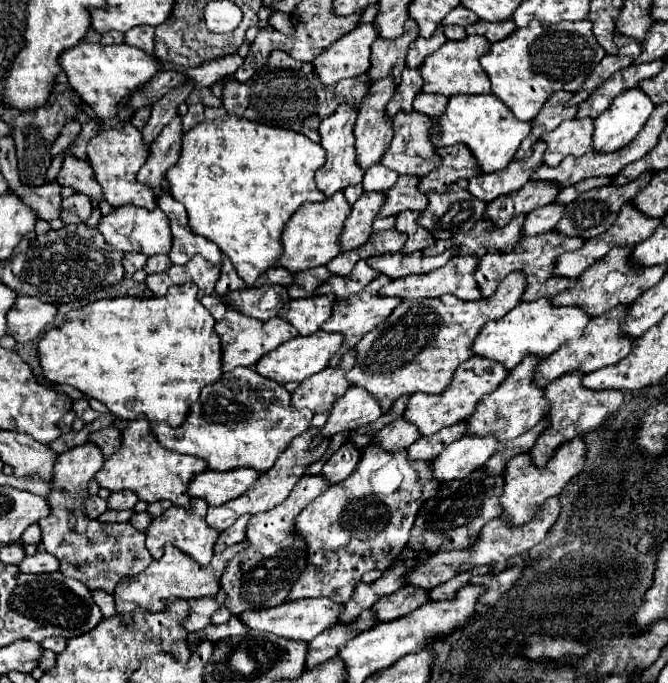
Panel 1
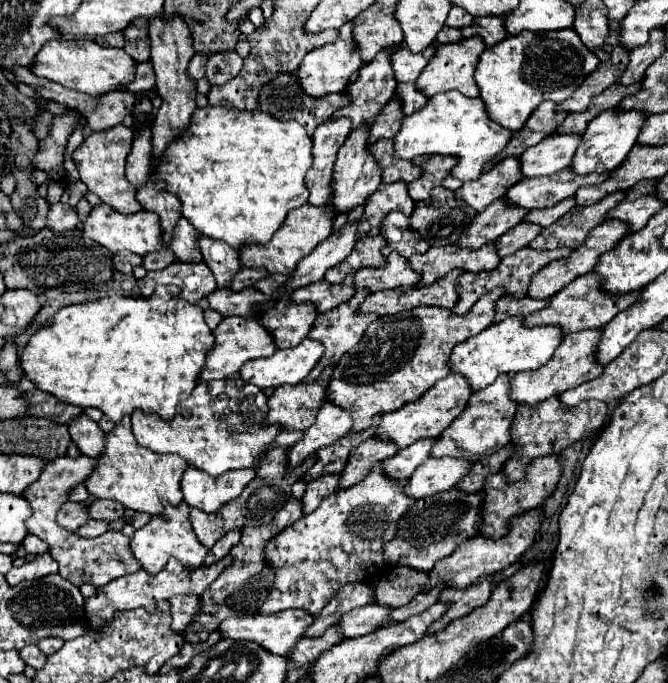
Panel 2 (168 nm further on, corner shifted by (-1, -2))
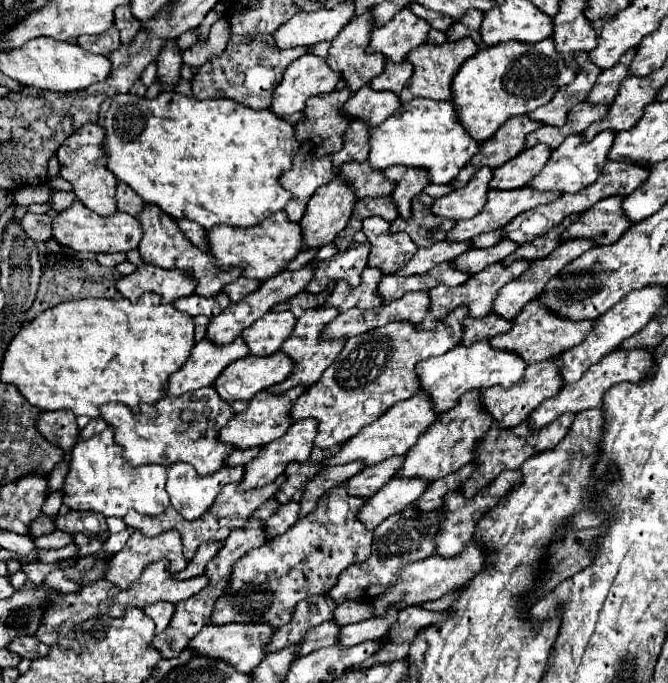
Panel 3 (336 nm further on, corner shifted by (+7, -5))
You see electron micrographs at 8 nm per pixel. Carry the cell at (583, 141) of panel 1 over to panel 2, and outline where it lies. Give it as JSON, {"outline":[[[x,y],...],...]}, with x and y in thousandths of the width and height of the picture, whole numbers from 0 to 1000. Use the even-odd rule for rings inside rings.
{"outline":[[[828,195],[825,201],[810,206],[810,212],[789,218],[777,230],[780,253],[786,259],[804,259],[804,256],[828,256],[852,245],[852,236],[858,233],[858,221],[864,218],[864,206],[870,206],[870,201]]]}

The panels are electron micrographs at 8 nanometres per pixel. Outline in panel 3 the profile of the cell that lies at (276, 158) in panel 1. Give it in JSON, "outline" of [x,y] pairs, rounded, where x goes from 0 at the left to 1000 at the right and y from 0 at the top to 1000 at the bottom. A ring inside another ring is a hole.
{"outline":[[[241,135],[235,143],[220,146],[220,143],[205,143],[196,138],[175,138],[163,146],[157,146],[151,152],[151,164],[148,164],[148,182],[160,190],[160,202],[157,202],[157,223],[160,223],[160,243],[163,249],[187,269],[193,269],[211,290],[217,299],[235,299],[244,310],[250,310],[253,316],[271,322],[289,322],[298,331],[304,331],[307,337],[316,337],[325,328],[343,328],[343,331],[358,331],[358,334],[376,334],[382,328],[388,328],[391,322],[403,319],[406,313],[418,310],[427,305],[427,299],[436,293],[436,281],[430,281],[421,272],[421,255],[430,252],[439,243],[439,225],[442,225],[442,208],[445,202],[439,199],[439,184],[433,179],[427,179],[424,173],[412,170],[406,161],[379,161],[370,158],[364,152],[355,152],[349,146],[295,146],[295,143],[280,143],[274,138],[250,138]]]}

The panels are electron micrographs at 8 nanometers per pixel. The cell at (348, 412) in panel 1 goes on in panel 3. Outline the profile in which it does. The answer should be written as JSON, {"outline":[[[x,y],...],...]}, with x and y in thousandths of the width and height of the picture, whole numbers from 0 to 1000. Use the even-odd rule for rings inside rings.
{"outline":[[[469,612],[448,615],[424,641],[394,653],[388,668],[367,682],[358,712],[367,717],[397,712],[424,694],[433,676],[460,676],[475,638],[475,624],[475,615]]]}

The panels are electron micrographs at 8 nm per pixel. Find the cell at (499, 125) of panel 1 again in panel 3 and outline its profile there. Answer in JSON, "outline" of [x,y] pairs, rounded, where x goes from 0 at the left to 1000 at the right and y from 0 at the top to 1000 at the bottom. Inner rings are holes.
{"outline":[[[624,143],[606,149],[594,167],[555,190],[552,240],[567,249],[591,240],[639,246],[648,269],[675,269],[690,246],[702,240],[708,225],[714,225],[714,217],[720,217],[720,208],[708,205],[708,199],[696,193],[693,182],[687,182],[681,152]]]}

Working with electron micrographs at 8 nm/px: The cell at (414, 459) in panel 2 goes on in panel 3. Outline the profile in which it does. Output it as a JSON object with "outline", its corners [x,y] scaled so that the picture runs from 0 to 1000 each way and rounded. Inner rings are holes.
{"outline":[[[585,668],[582,673],[573,673],[570,679],[558,679],[552,685],[543,685],[534,697],[528,697],[519,709],[519,720],[525,726],[552,729],[558,720],[564,720],[570,712],[582,706],[582,700],[594,697],[594,685],[600,685],[600,673],[606,668]]]}

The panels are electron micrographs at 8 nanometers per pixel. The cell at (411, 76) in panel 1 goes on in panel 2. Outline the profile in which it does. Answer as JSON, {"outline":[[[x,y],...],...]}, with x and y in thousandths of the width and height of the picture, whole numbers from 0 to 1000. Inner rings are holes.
{"outline":[[[588,142],[582,154],[570,160],[570,165],[561,171],[558,183],[552,186],[552,201],[549,209],[561,209],[564,204],[588,204],[588,195],[594,195],[594,183],[600,183],[600,148]]]}

